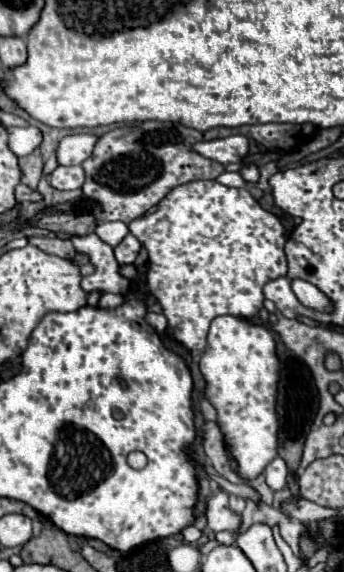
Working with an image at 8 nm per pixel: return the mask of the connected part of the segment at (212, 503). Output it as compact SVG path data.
M218 492L218 494L208 498L206 516L208 516L208 530L210 532L226 530L226 532L236 534L242 526L242 516L230 510L226 492Z

